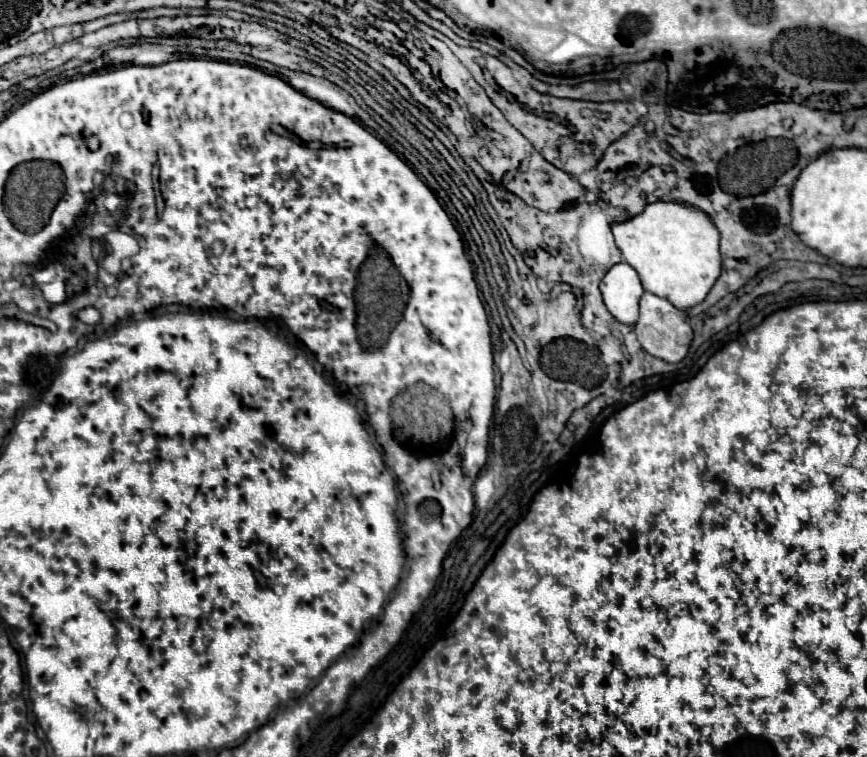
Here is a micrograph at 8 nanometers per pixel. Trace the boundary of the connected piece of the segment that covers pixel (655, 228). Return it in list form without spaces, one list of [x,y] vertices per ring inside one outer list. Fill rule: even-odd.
[[[663,200],[647,204],[639,216],[613,224],[613,236],[617,248],[623,254],[623,260],[637,270],[643,288],[655,296],[669,300],[679,310],[687,310],[701,304],[721,274],[719,230],[705,212],[699,212],[699,208],[691,208],[691,204],[663,202]]]

